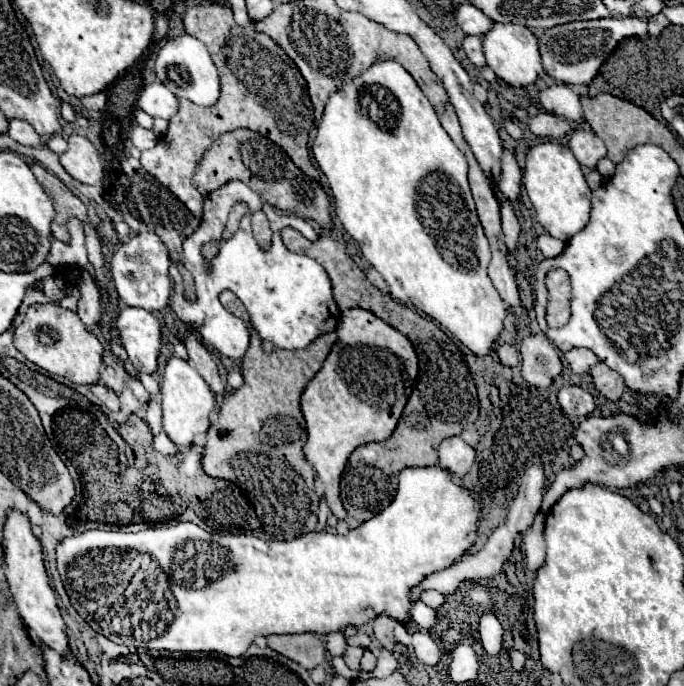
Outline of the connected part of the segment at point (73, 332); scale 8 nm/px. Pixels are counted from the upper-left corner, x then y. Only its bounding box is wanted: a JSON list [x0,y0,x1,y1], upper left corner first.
[14,303,104,385]

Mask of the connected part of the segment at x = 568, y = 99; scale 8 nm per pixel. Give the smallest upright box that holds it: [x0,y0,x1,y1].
[540,85,584,123]

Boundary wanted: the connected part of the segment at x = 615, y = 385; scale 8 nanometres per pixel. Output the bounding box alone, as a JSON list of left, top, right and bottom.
[590,363,626,401]

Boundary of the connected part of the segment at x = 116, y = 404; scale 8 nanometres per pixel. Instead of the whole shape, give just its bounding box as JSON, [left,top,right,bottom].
[90,383,120,411]

